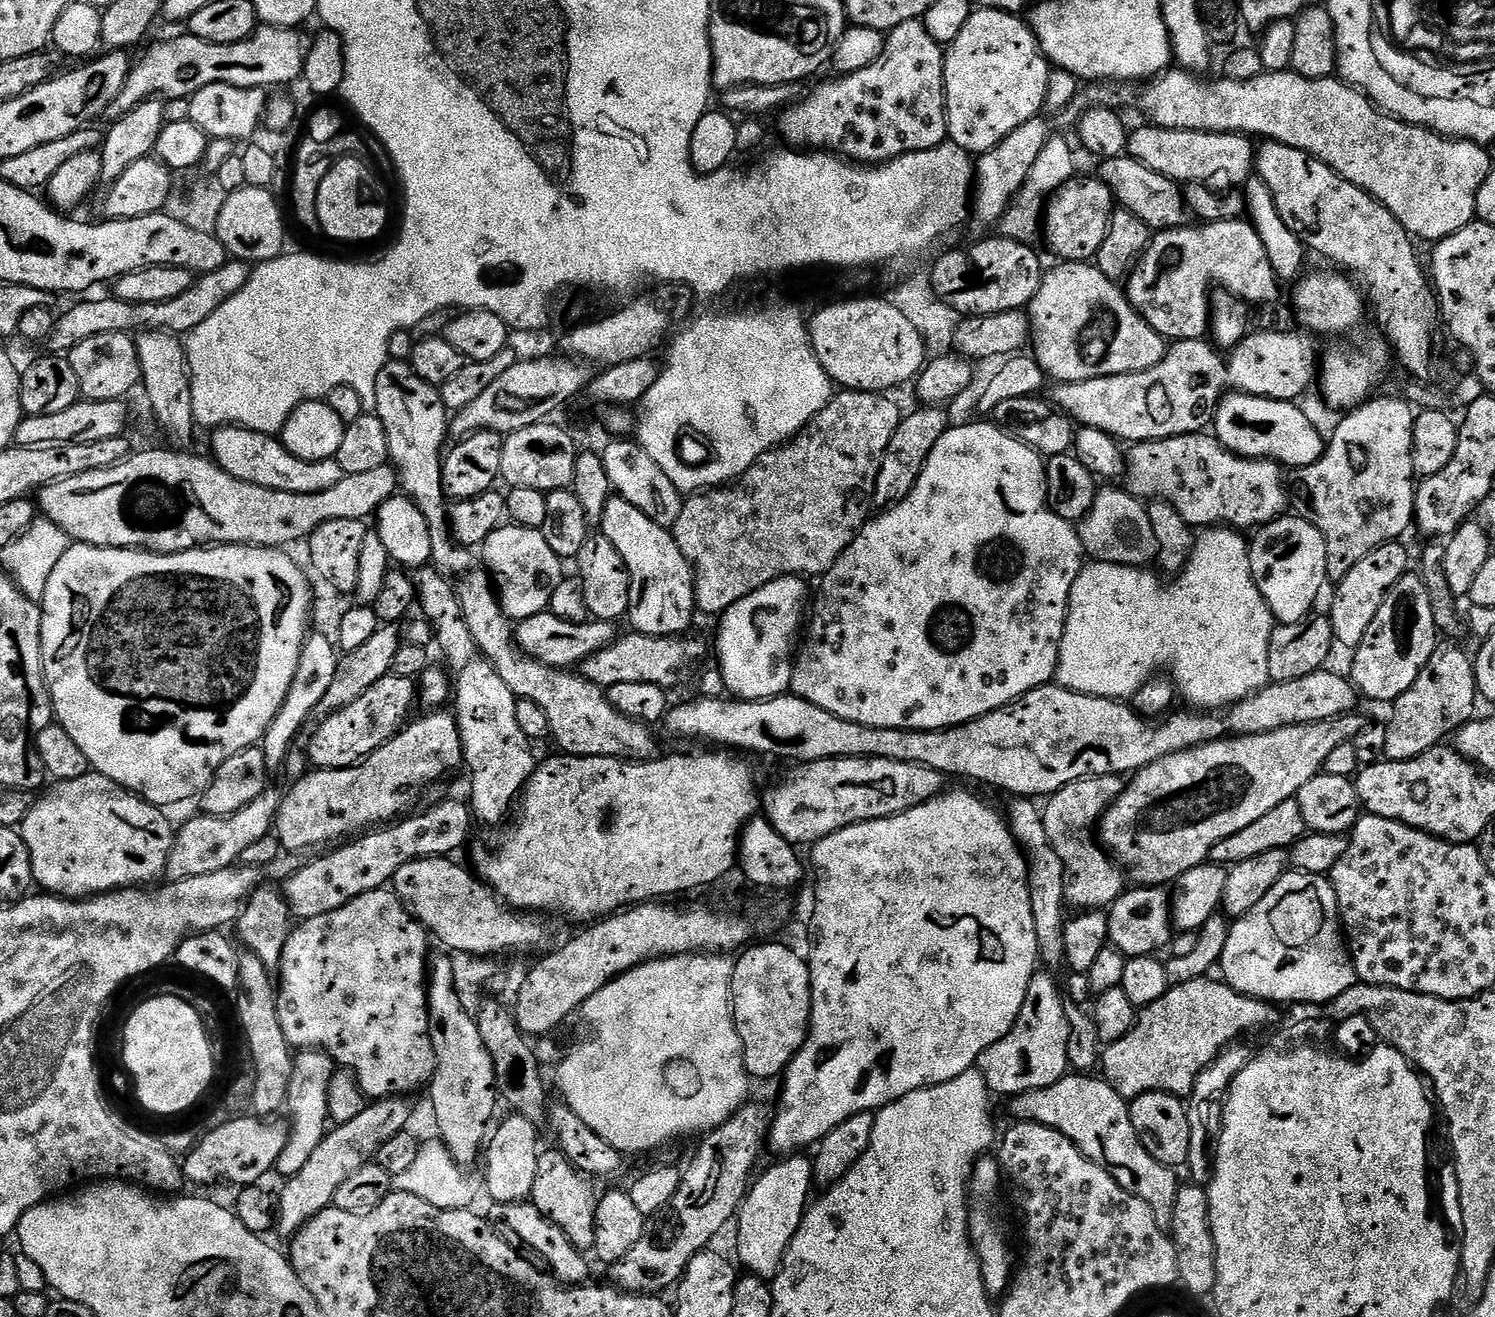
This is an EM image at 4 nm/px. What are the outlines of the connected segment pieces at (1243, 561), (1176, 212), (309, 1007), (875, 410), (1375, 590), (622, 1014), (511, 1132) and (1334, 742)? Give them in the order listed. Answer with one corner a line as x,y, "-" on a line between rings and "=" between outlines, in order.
1213,526
1205,528
1195,537
1195,544
1192,547
1191,555
1183,569
1178,573
1169,584
1163,584
1154,573
1152,568
1136,567
1134,565
1116,565
1104,564
1097,562
1085,563
1084,569
1078,574
1078,578
1072,587
1070,594
1070,602
1068,603
1068,617
1066,618
1066,626
1062,634
1062,642
1060,643
1060,661
1056,667
1054,677
1055,683
1062,688
1068,688
1071,692
1078,694
1086,694
1087,696
1097,696
1098,698
1106,698
1107,700
1127,701
1135,696
1137,690
1144,684
1147,684
1153,676
1157,675
1161,670
1166,670
1170,677
1171,683
1174,685
1177,693
1184,696
1185,705
1191,706
1196,710
1224,710
1229,706
1236,704
1239,700
1244,700
1247,696
1252,696
1255,692
1259,692
1261,688
1270,683
1268,675
1270,674
1270,634
1274,627
1272,619
1272,611
1270,606
1266,606
1266,598
1262,598
1262,594
1258,590
1258,586
1254,582
1254,574
1250,566
1250,547
1247,539
1243,540
1241,533
1235,528
1227,526
=
1127,154
1115,156
1109,160
1099,161
1100,172
1098,178
1114,193
1117,205
1132,214
1138,214
1142,222
1146,222
1149,230
1163,230
1166,228
1183,228
1189,219
1190,209
1184,199
1184,188
1171,180
1166,174
1160,174
1142,162
=
387,887
362,894
330,914
297,923
288,934
278,969
276,1009
282,1034
293,1049
327,1052
355,1076
365,1097
373,1101
425,1087
436,1072
428,1033
428,940
424,925
=
837,391
833,395
832,401
814,417
811,424
806,425
802,431
796,433
783,446
771,448
766,454
759,456
731,484
689,495
683,501
681,514
679,514
678,520
670,527
670,531
672,537
678,542
678,550
682,550
682,554
692,567
692,573
696,579
696,607
701,613
716,612
715,614
723,614
727,608
734,606
734,602
754,594
754,590
758,590
783,576
823,577
824,573
829,572
834,566
834,562
838,562
838,558
846,550
846,546
850,546
850,542
854,542
856,535
863,530
870,519
868,508
873,507
872,495
878,482
878,470
882,466
886,446
890,446
890,438
894,438
894,430
898,430
902,419
902,411
900,412
899,406
891,400
892,398
891,395
879,392
=
1393,542
1370,550
1370,554
1366,554
1366,558
1357,562
1354,570
1350,570
1350,574
1346,574
1346,578
1336,584
1334,606
1327,618
1332,627
1332,639
1339,647
1341,644
1347,650
1355,650
1360,645
1362,638
1366,638
1366,630
1370,630
1370,622
1374,622
1378,615
1386,594
1409,571
1408,552
1402,545
1403,543
=
687,952
681,956
661,956
659,960
645,960
639,964
637,968
632,968
629,972
623,972
620,976
616,976
606,986
602,986
602,990
594,993
583,1006
582,1017
584,1016
584,1028
588,1033
577,1042
576,1048
572,1048
568,1052
568,1057
560,1064
560,1069
556,1072
556,1084
560,1087
563,1103
570,1106
570,1110
574,1110
574,1114
578,1114
578,1118
582,1118
582,1122
586,1122
586,1126
590,1126
590,1130
594,1130
594,1134
599,1134
600,1137
606,1138
606,1142
610,1142
610,1146
614,1146
620,1152
631,1154
631,1152
652,1152
655,1148
660,1148
663,1144
668,1144
671,1140
676,1140
679,1136
692,1136
695,1132
699,1134
707,1134
713,1128
722,1126
728,1121
730,1115
730,1107
728,1108
728,1096
740,1096
744,1092
744,1088
740,1084
749,1083
750,1077
744,1069
744,1047
742,1046
742,1038
736,1029
734,1022
734,1014
732,1013
732,974
735,968
735,963
725,955
706,952
=
508,1114
508,1117
498,1124
495,1125
486,1144
486,1157
482,1162
482,1184
485,1189
488,1187
488,1196
492,1200
497,1200
497,1205
519,1204
527,1201
532,1195
534,1173
538,1170
538,1158
542,1151
541,1145
536,1145
538,1128
526,1118
515,1114
=
1349,714
1347,716
1338,716
1333,720
1310,722
1309,724
1299,724
1298,726
1286,726
1282,730
1259,732
1253,736
1232,736
1231,738
1225,738
1223,740
1215,740
1209,744
1199,744
1196,748
1187,748
1186,750
1175,752
1169,756
1163,756
1158,762
1147,764
1145,768
1140,769
1139,772
1135,773
1125,783
1124,793
1106,809
1098,821
1099,843
1106,849
1108,855
1123,867
1127,879
1133,885
1171,885
1182,874
1186,874
1186,870
1194,870
1199,864
1205,863
1208,860
1210,850
1214,850
1214,846
1218,842
1222,842
1222,838
1230,838
1234,834
1238,834
1238,830
1244,829
1245,826
1251,826
1253,822
1258,822
1258,818
1264,817
1269,810
1274,810
1274,806
1282,806
1282,802
1295,798
1298,790
1302,786
1306,786
1306,782
1310,782
1310,778
1319,776
1323,772
1326,758
1330,758
1334,746
1342,746
1343,744
1349,743
1356,737
1358,730
1364,727
1366,723
1365,717
1362,718
1356,715

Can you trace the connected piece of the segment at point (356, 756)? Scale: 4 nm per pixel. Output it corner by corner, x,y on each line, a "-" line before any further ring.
383,676
366,694
362,694
345,708
325,715
324,721
316,728
316,733
308,740
306,756
313,769
321,768
349,768
352,764
359,764
364,757
374,750
378,750
396,733
409,723
413,715
412,703
418,700
418,684
416,680
401,676

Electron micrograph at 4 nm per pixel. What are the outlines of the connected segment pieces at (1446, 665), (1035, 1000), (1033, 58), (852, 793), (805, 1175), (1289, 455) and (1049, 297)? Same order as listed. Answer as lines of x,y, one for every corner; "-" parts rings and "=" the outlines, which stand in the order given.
1437,643
1430,662
1418,674
1414,686
1396,700
1391,701
1392,717
1386,720
1385,757
1389,760
1409,760
1437,747
1441,742
1464,727
1477,715
1476,666
1471,655
1467,656
1456,644
=
1037,971
1028,984
1026,1002
1022,1002
1022,1010
1012,1029
981,1054
978,1070
984,1075
989,1093
1011,1098
1019,1092
1050,1086
1069,1071
1070,1022
1066,1018
1061,985
1058,980
1056,984
1052,976
1055,975
=
980,8
973,11
970,22
966,22
966,26
962,26
962,34
958,34
958,38
954,38
954,42
947,45
944,54
944,101
948,107
946,110
948,140
957,144
958,147
966,150
969,154
979,154
998,146
998,142
1002,142
1002,138
1006,138
1006,134
1014,134
1014,130
1018,130
1018,126
1022,126
1022,122
1030,122
1030,118
1039,116
1045,111
1043,108
1044,103
1048,100
1048,71
1050,71
1048,57
1040,49
1040,43
1037,42
1036,35
1032,33
1031,27
1025,21
1023,24
1020,19
1019,15
999,12
997,8
=
842,758
841,760
815,760
809,764
800,764
788,777
785,778
781,784
776,784
767,793
766,791
762,796
762,812
774,826
774,830
778,830
778,834
782,834
782,838
786,838
793,846
811,846
817,844
822,838
826,838
830,834
834,834
838,830
842,830
846,826
854,826
858,822
866,822
867,820
877,820
878,818
890,818
891,816
897,816
902,814
906,810
910,810
914,806
918,806
922,802
926,802
930,798
940,795
946,788
946,777
944,773
938,770
930,770
926,766
921,764
911,764
910,762
894,762
893,760
887,760
886,758
=
788,1154
777,1159
780,1161
773,1168
766,1169
764,1173
761,1171
751,1181
744,1203
740,1205
738,1223
735,1225
735,1259
741,1265
744,1263
748,1267
745,1269
753,1276
775,1278
784,1267
786,1250
810,1204
808,1191
814,1188
812,1160
806,1157
804,1154
=
1229,391
1216,407
1214,435
1226,451
1239,456
1248,456
1251,460
1274,460
1281,466
1313,464
1318,462
1318,458
1322,458
1326,447
1326,436
1316,429
1315,422
1299,408
1300,406
1296,402
1281,402
1261,396
1251,396
1249,392
=
1060,262
1057,268
1048,268
1040,280
1038,294
1026,309
1032,327
1030,341
1035,360
1040,363
1045,377
1061,384
1086,382
1099,376
1117,376
1150,370
1164,360
1164,337
1145,322
1128,301
1125,289
1117,281
1106,278
1102,270
1092,262

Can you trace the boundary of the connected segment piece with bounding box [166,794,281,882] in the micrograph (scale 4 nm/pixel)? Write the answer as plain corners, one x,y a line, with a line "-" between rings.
265,794
233,816
199,814
200,816
190,817
181,828
179,825
172,841
167,879
175,882
186,878
202,878
206,874
233,867
267,832
269,835
280,802
279,795

